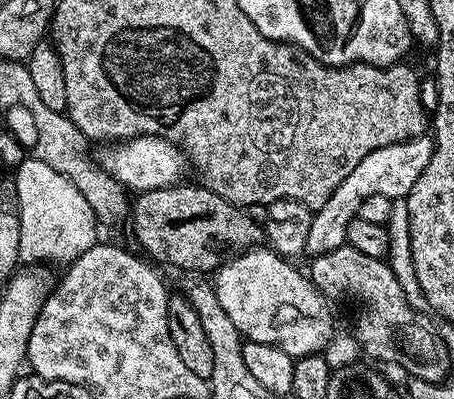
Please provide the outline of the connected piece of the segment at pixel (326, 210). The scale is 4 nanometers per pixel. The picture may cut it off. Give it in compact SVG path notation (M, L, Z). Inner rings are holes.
M427 134L411 138L407 142L387 145L369 153L348 173L347 179L332 193L322 206L313 214L305 252L312 257L334 251L335 248L346 245L347 226L360 210L362 200L370 196L381 195L392 200L408 197L416 180L427 168L427 163L433 155L434 139Z

